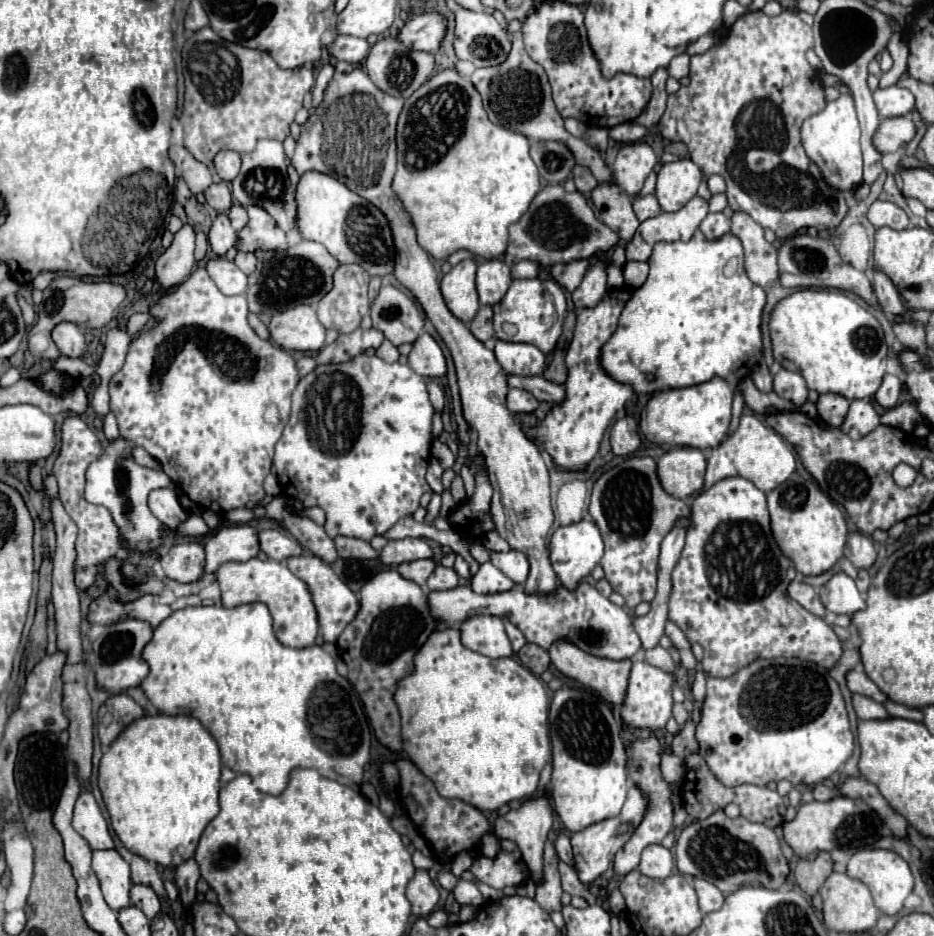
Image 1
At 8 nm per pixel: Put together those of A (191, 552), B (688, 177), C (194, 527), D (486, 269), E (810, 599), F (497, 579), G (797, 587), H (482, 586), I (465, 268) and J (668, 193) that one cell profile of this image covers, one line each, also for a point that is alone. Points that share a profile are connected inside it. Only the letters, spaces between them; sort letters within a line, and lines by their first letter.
A
B J
C
D
E G
F H
I

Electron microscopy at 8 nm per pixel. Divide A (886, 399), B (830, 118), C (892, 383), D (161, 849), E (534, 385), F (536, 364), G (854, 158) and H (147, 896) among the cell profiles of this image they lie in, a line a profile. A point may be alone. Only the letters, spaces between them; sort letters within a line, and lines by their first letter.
A C
B G
D
E
F
H

